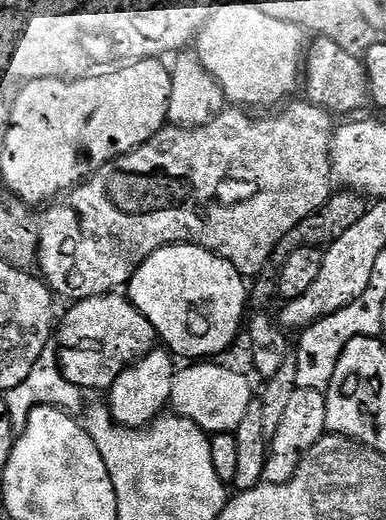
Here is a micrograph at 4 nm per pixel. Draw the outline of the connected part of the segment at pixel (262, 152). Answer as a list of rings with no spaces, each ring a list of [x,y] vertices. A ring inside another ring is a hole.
[[[312,99],[297,100],[290,100],[284,108],[277,111],[282,111],[282,113],[277,113],[274,117],[253,118],[249,114],[252,112],[246,111],[244,108],[228,107],[213,121],[209,121],[205,125],[186,125],[182,127],[177,124],[170,124],[168,127],[161,129],[147,143],[135,147],[135,151],[117,157],[111,163],[99,167],[99,171],[95,171],[92,177],[82,181],[76,189],[69,190],[67,196],[60,203],[50,204],[46,208],[50,209],[46,211],[45,217],[43,213],[43,220],[41,221],[41,251],[39,254],[39,269],[49,288],[57,295],[70,293],[73,299],[103,296],[105,293],[111,293],[128,286],[129,280],[133,278],[134,271],[155,251],[159,251],[168,245],[184,245],[186,243],[202,245],[205,249],[220,253],[222,257],[232,261],[242,277],[246,279],[257,277],[270,264],[269,257],[275,251],[276,244],[293,227],[303,222],[303,219],[307,219],[308,216],[323,208],[335,192],[335,186],[333,186],[335,170],[331,156],[335,132],[334,114]]]

